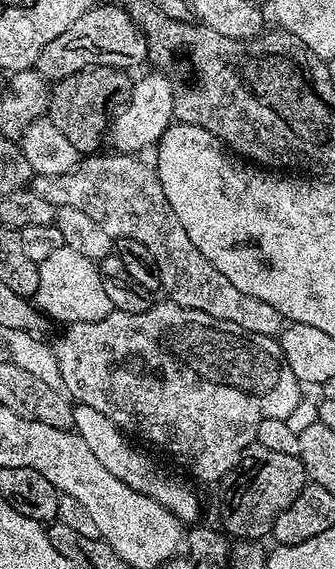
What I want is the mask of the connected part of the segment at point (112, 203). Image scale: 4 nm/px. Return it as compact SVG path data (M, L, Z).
M95 152L83 157L73 170L64 172L60 176L37 175L32 182L32 189L36 192L36 196L48 200L48 204L56 208L60 206L80 208L80 212L92 216L96 224L102 225L104 232L108 232L111 239L131 238L139 244L144 244L144 248L152 252L152 260L156 260L156 268L160 272L162 281L161 289L166 290L165 297L169 301L180 304L184 308L196 308L196 312L208 312L208 316L228 320L232 324L237 324L239 328L248 328L248 332L277 335L284 326L282 314L276 312L272 304L264 304L264 300L256 300L256 296L248 296L240 292L240 288L236 288L236 284L232 284L232 280L228 280L228 276L224 276L224 272L220 272L220 268L216 268L216 264L212 264L208 256L204 256L204 252L200 252L200 248L192 244L188 232L184 232L184 224L180 224L176 212L172 212L172 204L168 204L168 196L164 196L164 188L158 179L157 169L144 165L133 154L102 153Z

